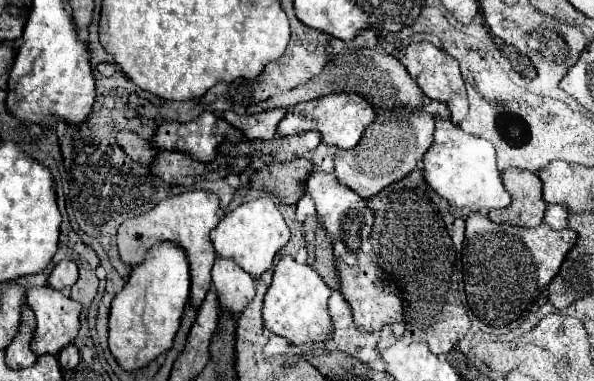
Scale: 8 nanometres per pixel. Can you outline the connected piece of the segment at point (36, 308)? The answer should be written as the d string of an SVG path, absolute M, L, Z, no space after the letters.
M40 287L40 289L28 289L28 305L36 313L36 321L38 321L34 339L30 343L30 349L36 355L48 355L48 353L58 355L66 345L70 345L78 337L80 311L82 311L78 301L64 297L60 291L52 287Z

